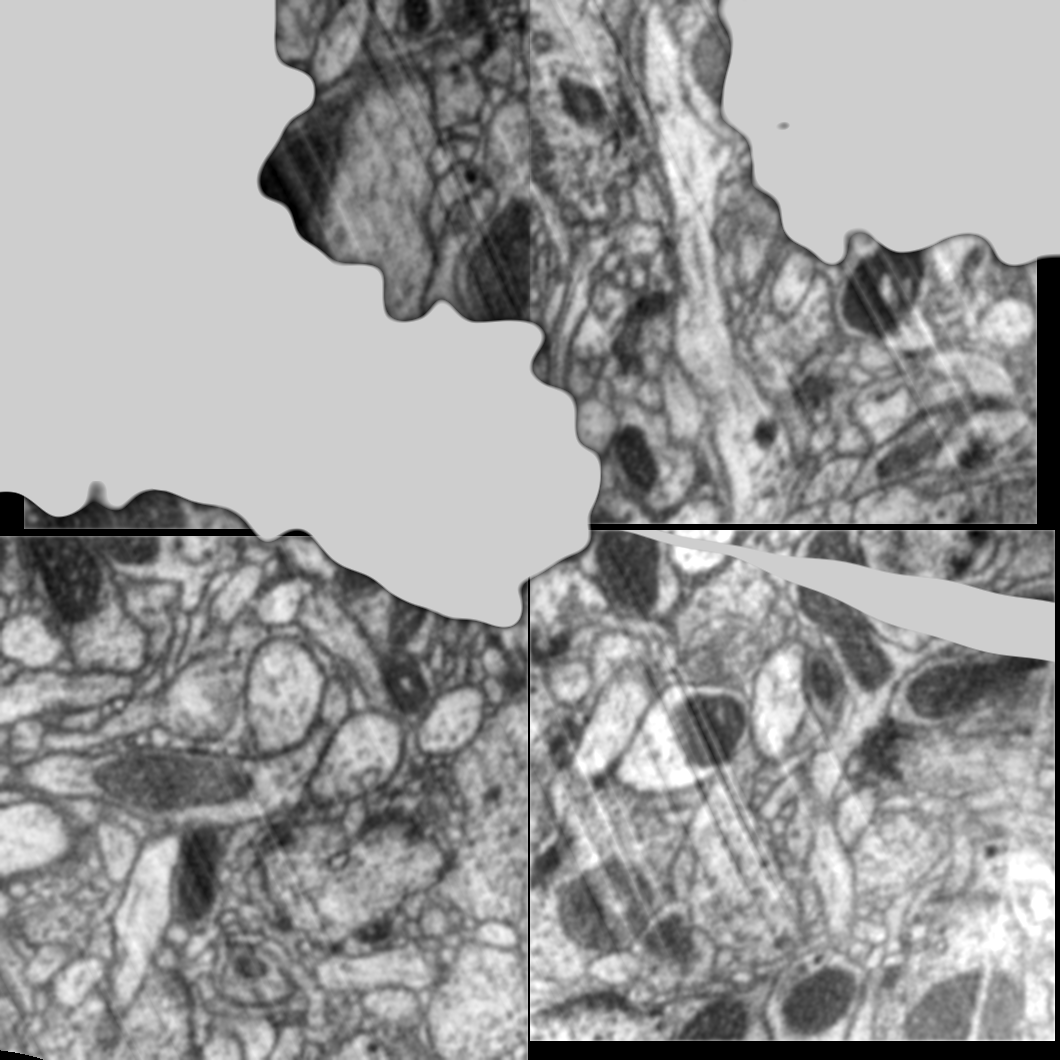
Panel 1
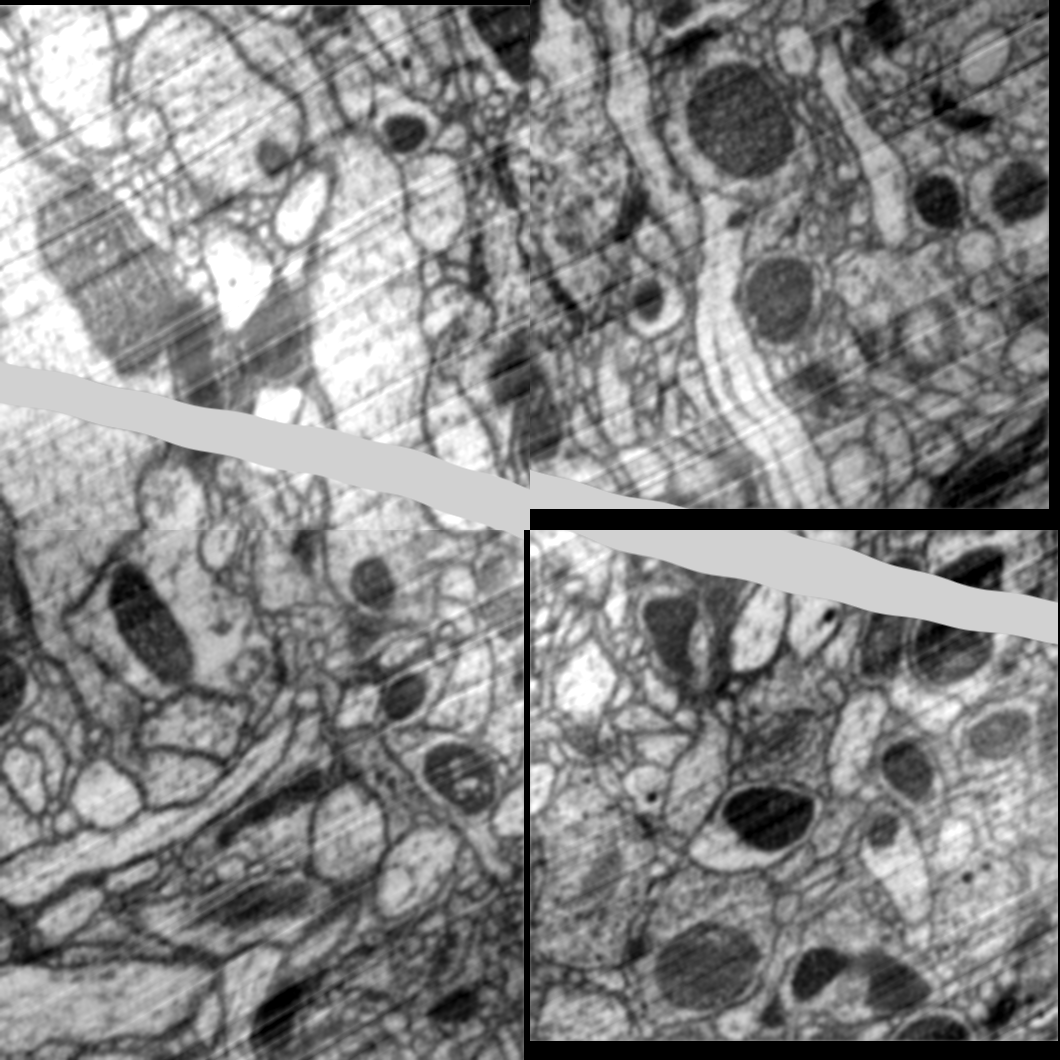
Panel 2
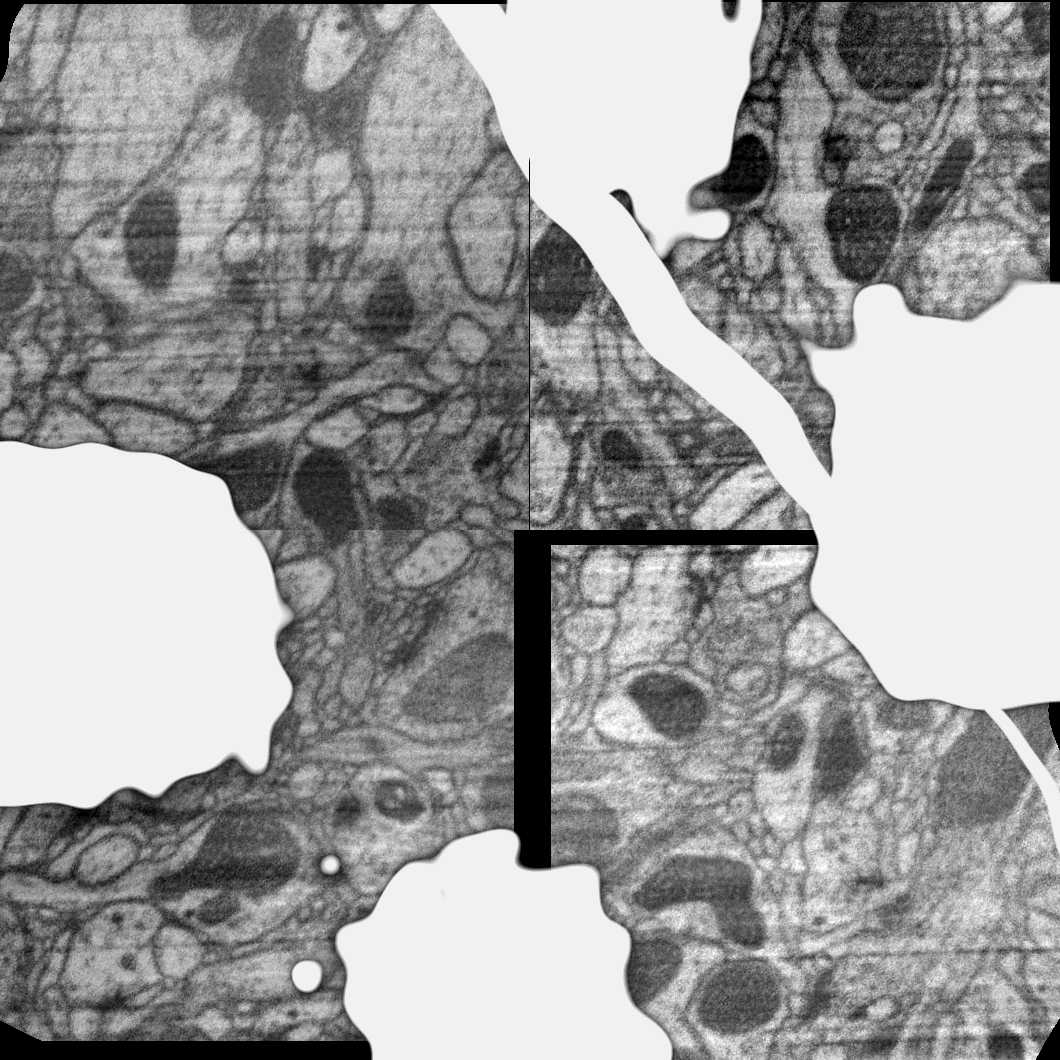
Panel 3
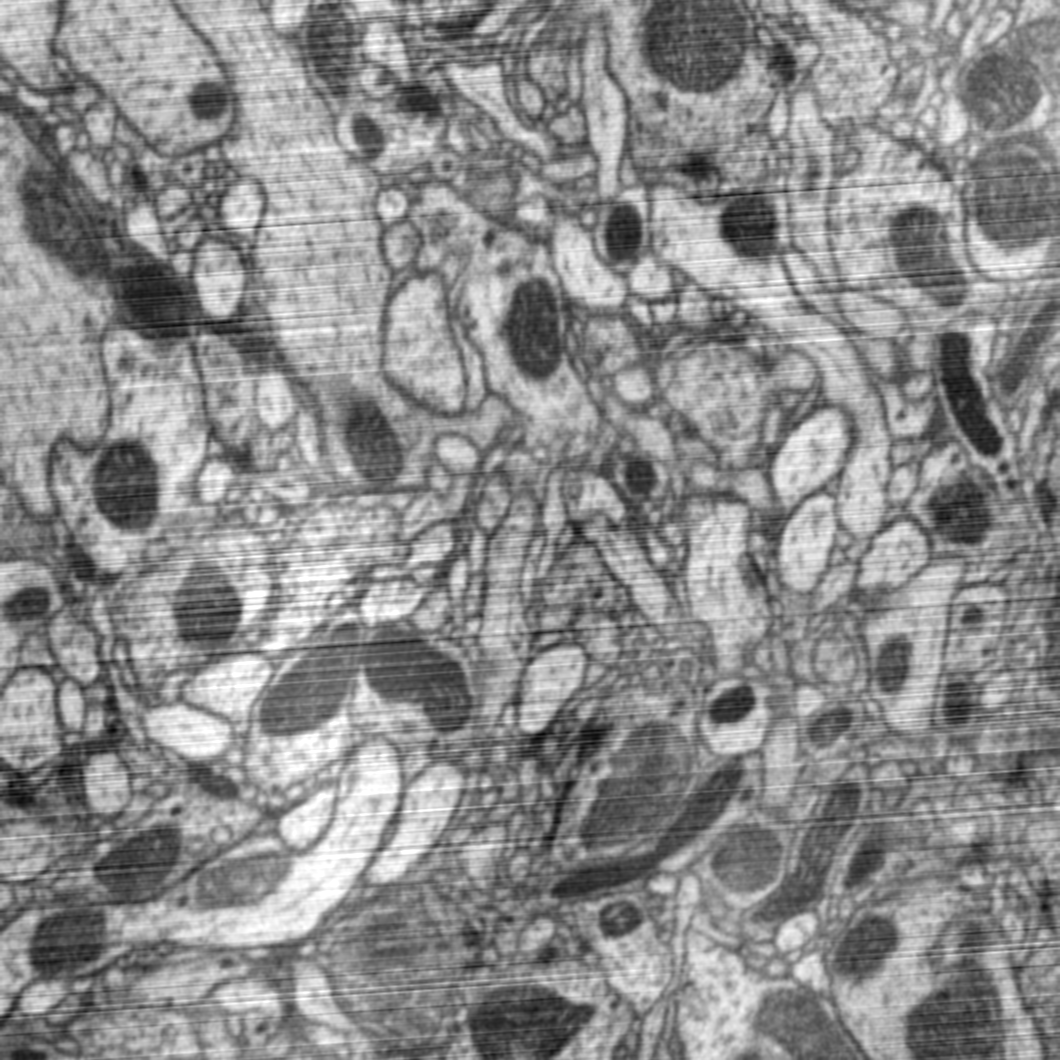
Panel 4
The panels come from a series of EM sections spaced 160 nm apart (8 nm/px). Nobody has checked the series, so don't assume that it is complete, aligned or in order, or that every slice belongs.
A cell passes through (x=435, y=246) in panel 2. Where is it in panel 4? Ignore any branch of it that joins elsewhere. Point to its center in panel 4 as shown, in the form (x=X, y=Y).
(x=395, y=135)

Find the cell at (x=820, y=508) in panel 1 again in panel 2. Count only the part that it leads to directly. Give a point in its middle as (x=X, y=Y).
(x=837, y=654)

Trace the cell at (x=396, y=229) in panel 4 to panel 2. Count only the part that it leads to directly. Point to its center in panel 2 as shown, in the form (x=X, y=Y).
(x=442, y=305)

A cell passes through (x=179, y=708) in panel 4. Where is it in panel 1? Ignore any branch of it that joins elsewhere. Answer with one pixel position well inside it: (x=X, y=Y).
(x=26, y=639)

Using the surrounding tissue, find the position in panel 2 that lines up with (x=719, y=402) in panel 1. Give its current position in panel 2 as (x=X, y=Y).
(x=774, y=449)

